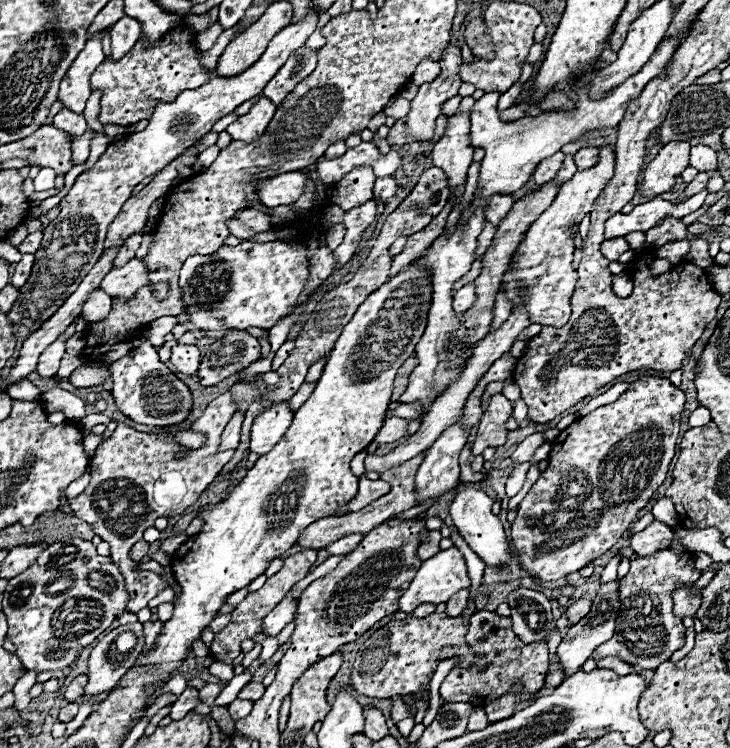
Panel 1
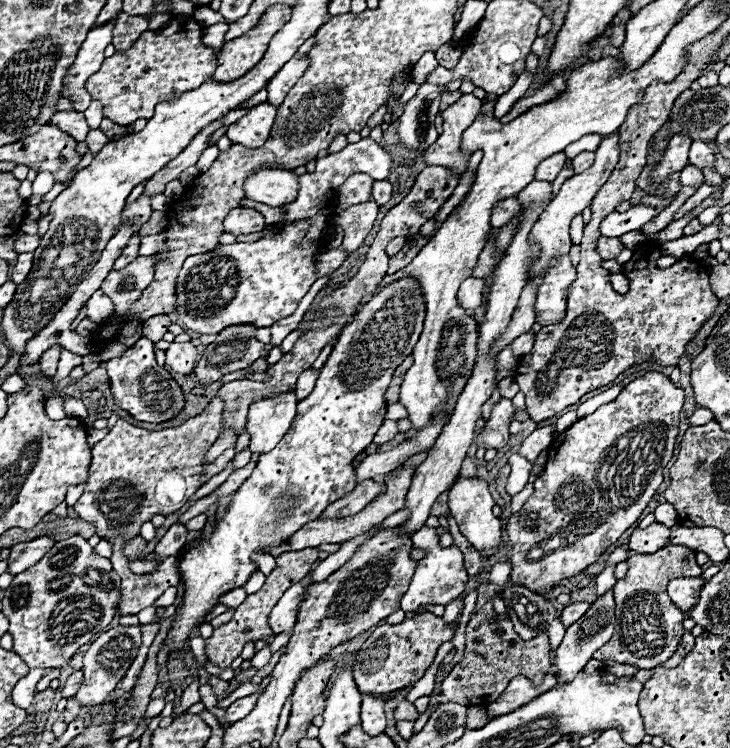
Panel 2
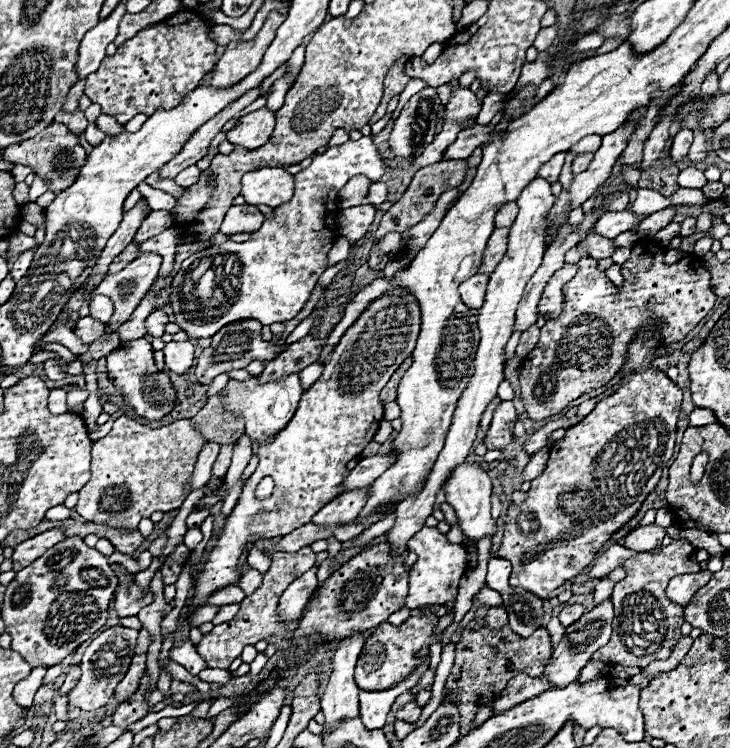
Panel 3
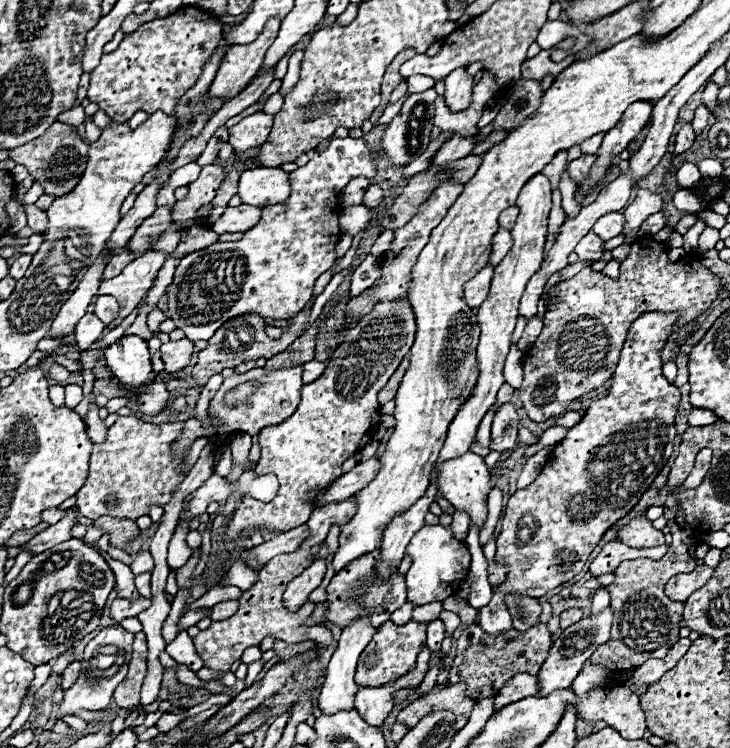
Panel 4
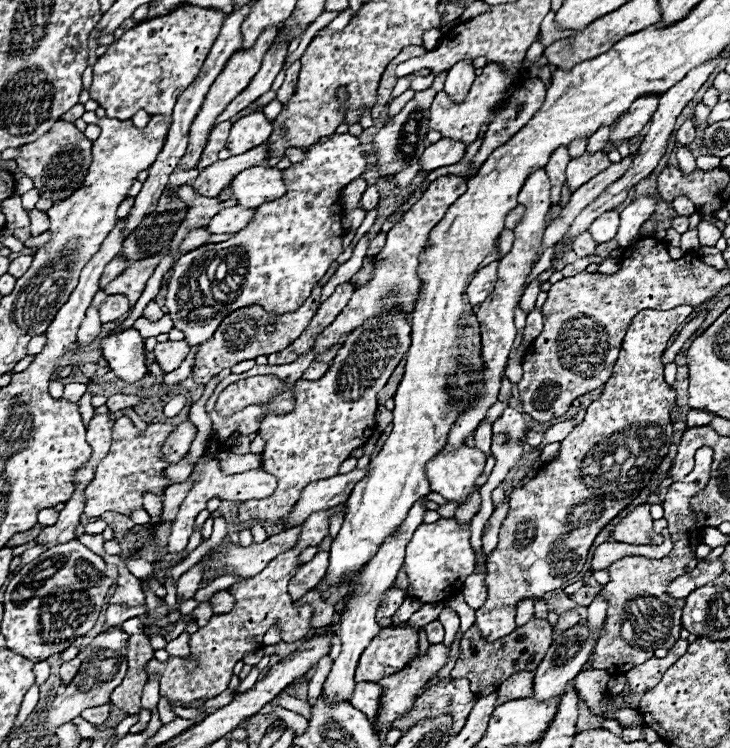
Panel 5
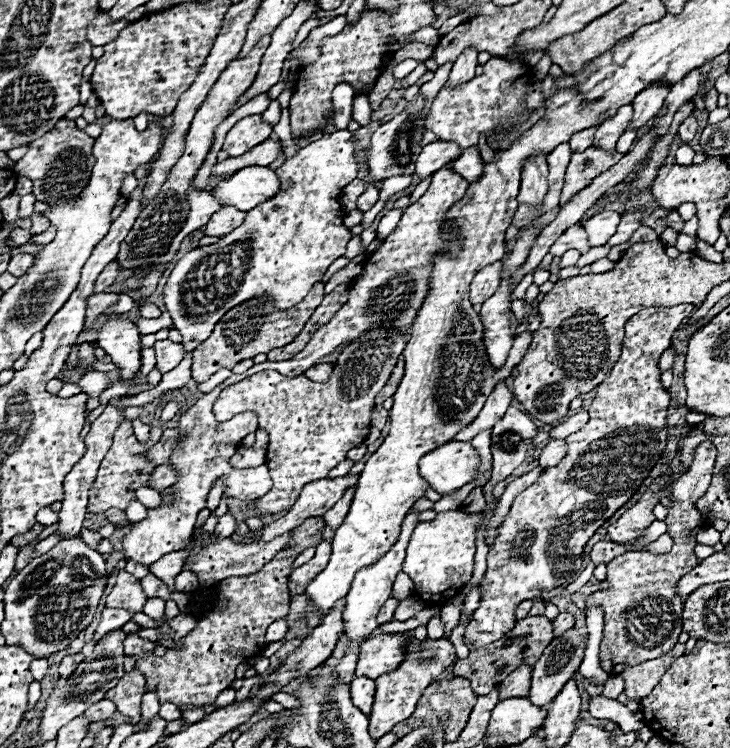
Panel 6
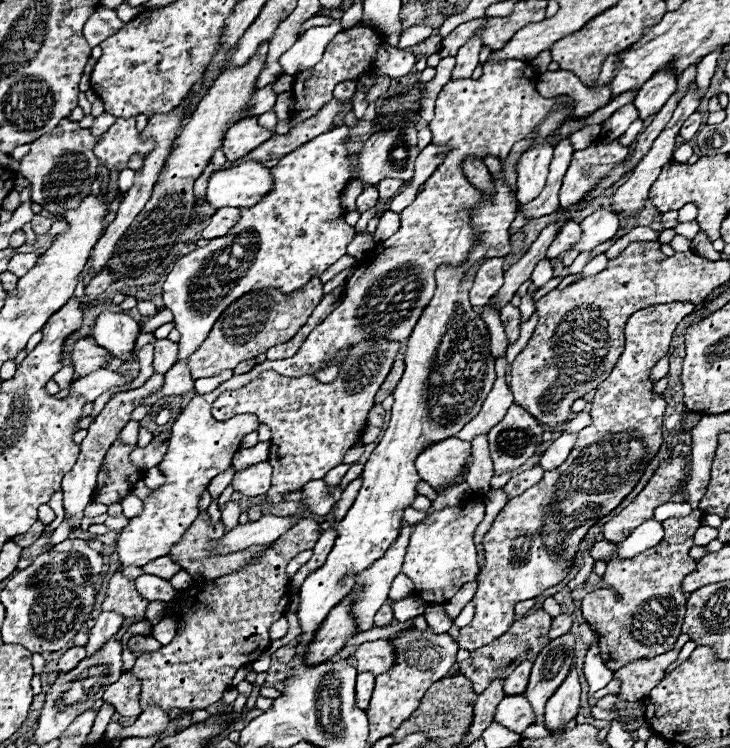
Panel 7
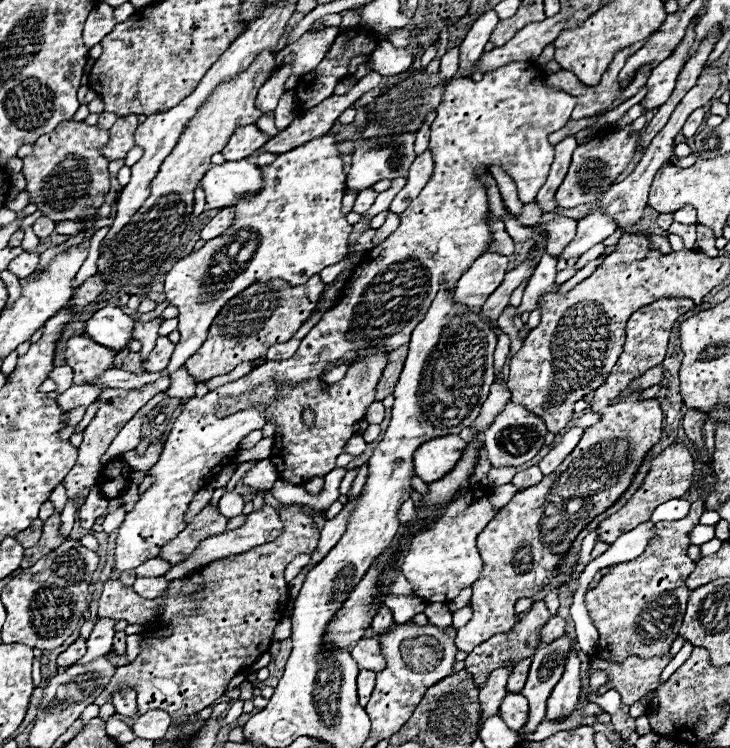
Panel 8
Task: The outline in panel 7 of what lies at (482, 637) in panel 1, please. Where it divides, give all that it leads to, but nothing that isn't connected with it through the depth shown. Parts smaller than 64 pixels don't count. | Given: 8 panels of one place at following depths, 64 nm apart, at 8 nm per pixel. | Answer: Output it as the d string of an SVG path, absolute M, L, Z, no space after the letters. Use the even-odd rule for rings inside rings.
M542 608L536 610L530 616L524 616L522 620L516 620L512 624L512 628L504 636L494 638L490 644L470 652L468 660L458 662L458 672L472 680L474 690L478 694L484 692L484 688L490 684L490 680L506 678L512 672L512 668L516 668L516 664L520 664L524 660L534 660L536 658L536 652L540 652L540 648L544 648L544 644L550 642L548 640L548 624L550 622L552 622L552 616L546 614Z

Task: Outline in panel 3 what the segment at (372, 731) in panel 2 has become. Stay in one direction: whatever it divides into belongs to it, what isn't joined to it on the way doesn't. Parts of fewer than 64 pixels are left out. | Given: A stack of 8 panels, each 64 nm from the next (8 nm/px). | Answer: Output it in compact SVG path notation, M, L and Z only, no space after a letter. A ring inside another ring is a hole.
M424 656L420 662L420 668L416 668L410 676L406 676L404 680L400 680L394 688L386 688L380 692L370 692L370 690L362 690L360 692L360 718L364 722L364 726L376 730L382 728L386 724L386 714L390 712L390 706L394 704L394 700L406 692L412 690L418 680L422 678L422 674L428 670L430 658Z

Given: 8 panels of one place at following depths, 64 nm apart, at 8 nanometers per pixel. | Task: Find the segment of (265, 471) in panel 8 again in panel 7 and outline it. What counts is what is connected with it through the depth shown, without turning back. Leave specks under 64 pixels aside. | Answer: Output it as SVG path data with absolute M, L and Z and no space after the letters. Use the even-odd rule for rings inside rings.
M260 462L242 472L236 472L236 476L238 478L232 480L232 484L236 484L236 492L242 492L244 496L262 496L272 484L272 466L270 462Z

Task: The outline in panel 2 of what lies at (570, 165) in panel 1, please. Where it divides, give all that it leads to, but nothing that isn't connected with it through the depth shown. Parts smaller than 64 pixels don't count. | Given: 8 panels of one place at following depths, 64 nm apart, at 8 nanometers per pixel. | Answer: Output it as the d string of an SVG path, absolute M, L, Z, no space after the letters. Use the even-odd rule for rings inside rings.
M567 160L566 167L564 167L557 178L552 182L552 193L555 195L559 192L562 184L575 174L571 161Z

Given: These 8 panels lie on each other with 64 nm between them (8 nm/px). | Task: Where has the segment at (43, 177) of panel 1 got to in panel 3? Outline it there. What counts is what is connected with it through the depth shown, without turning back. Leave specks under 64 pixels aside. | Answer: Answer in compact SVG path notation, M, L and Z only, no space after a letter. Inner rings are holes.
M38 176L38 178L32 182L32 186L30 186L28 200L30 200L30 202L36 202L36 198L38 198L38 196L42 196L46 190L48 190L48 184L44 182L44 178L40 178L40 176Z

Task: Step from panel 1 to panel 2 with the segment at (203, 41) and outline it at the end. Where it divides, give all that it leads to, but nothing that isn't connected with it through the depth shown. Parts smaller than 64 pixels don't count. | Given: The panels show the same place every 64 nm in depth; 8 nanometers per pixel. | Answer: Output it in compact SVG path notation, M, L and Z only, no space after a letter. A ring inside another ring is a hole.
M212 24L204 28L204 44L212 48L222 48L226 32L228 32L228 24Z

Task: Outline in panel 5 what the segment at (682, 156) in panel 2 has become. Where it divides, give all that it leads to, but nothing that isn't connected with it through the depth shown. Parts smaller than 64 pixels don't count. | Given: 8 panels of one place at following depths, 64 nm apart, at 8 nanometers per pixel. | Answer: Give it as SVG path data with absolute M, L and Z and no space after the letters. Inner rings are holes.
M686 120L678 130L676 130L676 140L680 142L680 146L688 146L694 140L694 122Z

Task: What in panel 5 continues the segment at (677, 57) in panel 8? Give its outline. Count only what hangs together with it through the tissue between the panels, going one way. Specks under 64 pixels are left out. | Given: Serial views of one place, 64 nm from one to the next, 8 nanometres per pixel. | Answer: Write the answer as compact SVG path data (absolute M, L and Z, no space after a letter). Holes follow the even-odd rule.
M648 94L648 96L636 98L634 104L628 108L628 114L622 116L618 126L614 128L614 132L610 136L612 144L618 146L622 140L636 136L650 122L652 114L656 112L658 102L660 102L660 94Z

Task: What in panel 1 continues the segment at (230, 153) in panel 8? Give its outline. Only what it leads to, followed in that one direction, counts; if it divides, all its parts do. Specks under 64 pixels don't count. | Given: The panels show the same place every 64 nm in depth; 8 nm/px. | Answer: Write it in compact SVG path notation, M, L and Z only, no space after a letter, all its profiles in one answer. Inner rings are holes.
M260 98L248 114L240 116L234 124L226 128L226 132L232 136L232 140L238 142L256 142L266 132L268 124L272 122L272 116L276 112L276 104L272 104L268 98Z

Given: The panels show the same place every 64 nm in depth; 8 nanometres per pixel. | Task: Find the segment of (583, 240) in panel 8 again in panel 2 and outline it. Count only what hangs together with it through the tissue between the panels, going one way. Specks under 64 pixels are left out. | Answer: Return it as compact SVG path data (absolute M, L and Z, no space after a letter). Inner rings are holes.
M632 206L626 212L612 212L600 224L600 234L606 238L618 238L626 232L640 230L646 222L650 222L664 208L648 208L648 206Z

